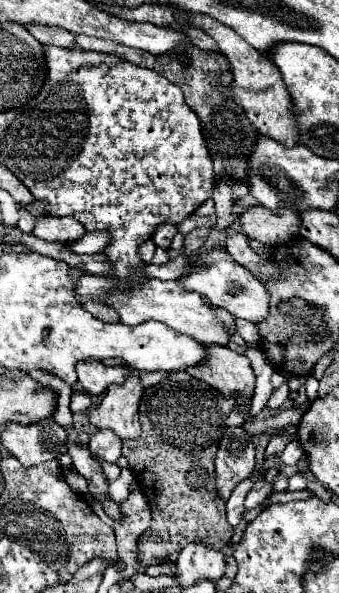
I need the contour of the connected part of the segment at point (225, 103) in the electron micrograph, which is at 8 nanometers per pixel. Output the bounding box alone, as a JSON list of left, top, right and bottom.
[75,35,259,183]

